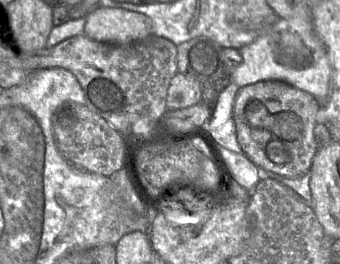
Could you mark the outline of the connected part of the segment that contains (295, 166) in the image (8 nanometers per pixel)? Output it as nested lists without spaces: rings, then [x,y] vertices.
[[[260,81],[240,88],[233,119],[243,154],[256,166],[286,178],[309,173],[318,150],[314,127],[319,108],[311,94],[282,81]]]

